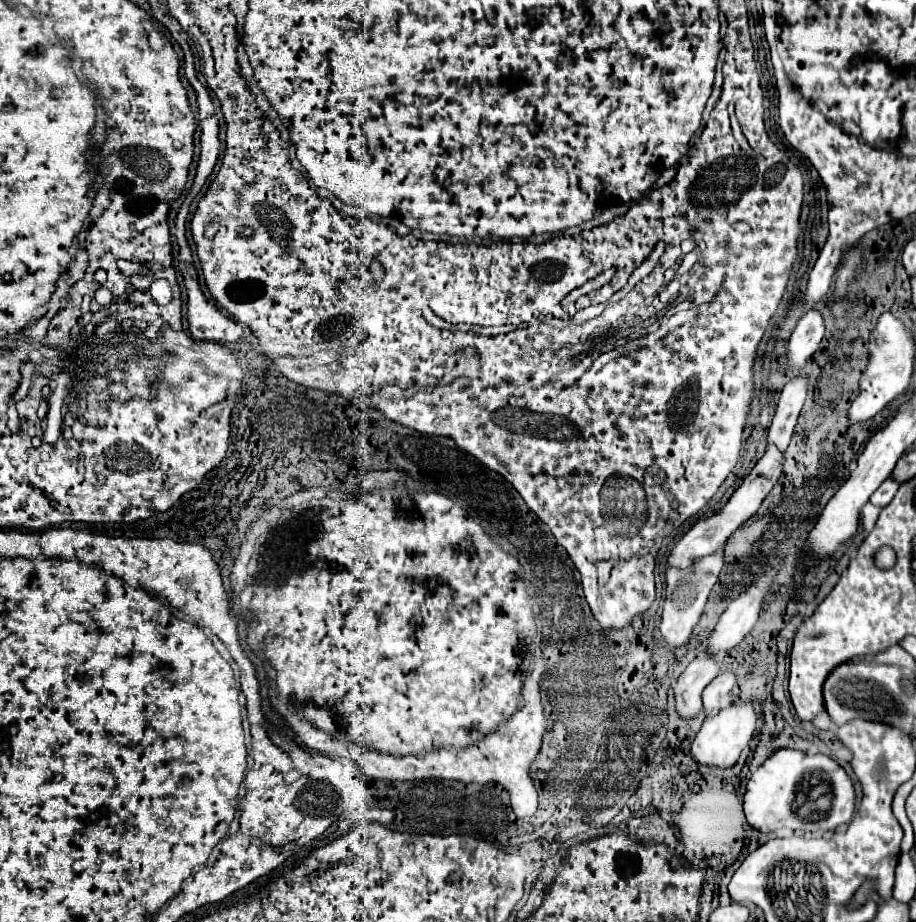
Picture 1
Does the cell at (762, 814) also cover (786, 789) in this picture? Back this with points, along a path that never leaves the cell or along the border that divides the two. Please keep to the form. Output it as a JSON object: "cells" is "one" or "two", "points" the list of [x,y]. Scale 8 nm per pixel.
{"cells":"one","points":[[771,798]]}

